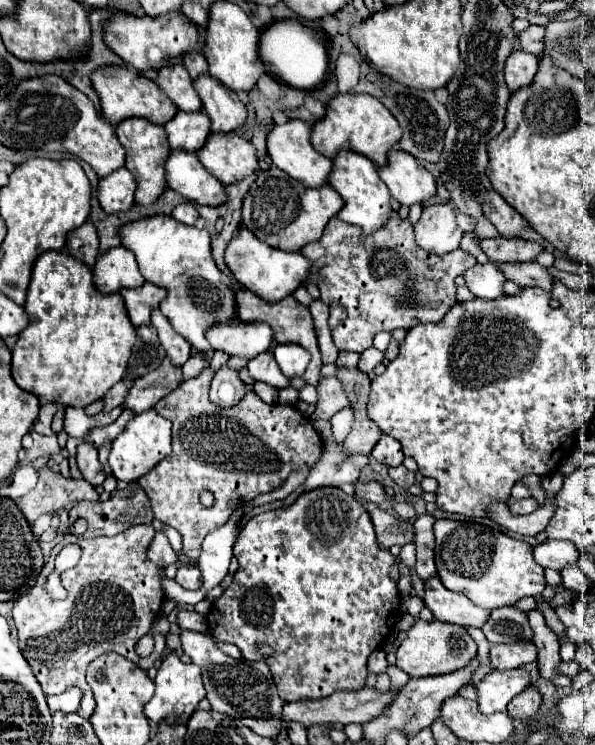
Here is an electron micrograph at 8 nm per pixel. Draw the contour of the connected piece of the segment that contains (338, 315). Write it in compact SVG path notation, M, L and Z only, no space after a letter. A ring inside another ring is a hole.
M333 303L330 305L330 316L329 316L329 326L330 328L336 327L340 321L344 320L346 318L346 310L341 305L338 305L337 303Z

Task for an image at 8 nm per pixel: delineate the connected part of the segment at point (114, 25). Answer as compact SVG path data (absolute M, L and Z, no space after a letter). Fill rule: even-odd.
M116 11L112 19L108 19L108 23L104 25L104 43L108 43L108 49L112 49L118 57L124 59L124 63L134 65L138 71L146 71L146 69L160 69L162 61L166 59L174 59L180 57L192 49L202 51L204 49L204 29L186 21L188 17L184 17L184 13L176 11L176 13L166 13L160 17L136 17L136 15L128 15L128 13L120 13Z

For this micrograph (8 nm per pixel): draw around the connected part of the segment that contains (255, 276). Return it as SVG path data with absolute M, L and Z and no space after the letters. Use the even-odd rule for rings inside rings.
M240 229L228 243L226 265L238 283L242 283L248 291L258 293L258 297L270 303L292 295L308 279L310 273L310 263L300 251L282 251L264 245L264 241L254 237L248 229Z

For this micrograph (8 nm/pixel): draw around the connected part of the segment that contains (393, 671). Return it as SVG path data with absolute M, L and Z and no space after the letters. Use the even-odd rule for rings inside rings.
M388 667L388 675L390 675L390 681L392 681L392 691L400 691L402 687L404 687L404 683L408 683L408 675L402 671L402 669L398 669L398 667Z

